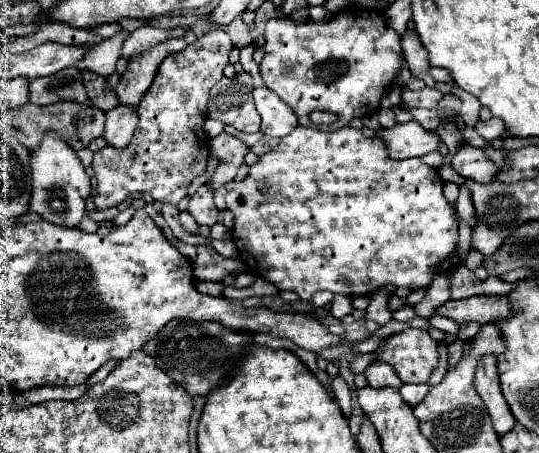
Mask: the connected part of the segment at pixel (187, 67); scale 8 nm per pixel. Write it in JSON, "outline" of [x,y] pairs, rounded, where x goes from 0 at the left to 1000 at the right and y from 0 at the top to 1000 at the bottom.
{"outline":[[[391,64],[380,77],[365,82],[365,91],[347,99],[340,113],[306,126],[306,135],[295,143],[288,179],[280,183],[280,192],[273,196],[273,205],[258,227],[258,276],[243,316],[232,329],[191,325],[176,333],[169,369],[180,391],[180,430],[176,430],[180,461],[217,457],[224,444],[232,444],[243,426],[254,422],[273,422],[280,426],[284,439],[317,453],[328,453],[347,430],[347,408],[384,369],[388,302],[377,289],[377,267],[384,254],[384,219],[391,192],[414,170],[414,152],[421,143],[429,108],[432,108],[429,82],[414,64]]]}

